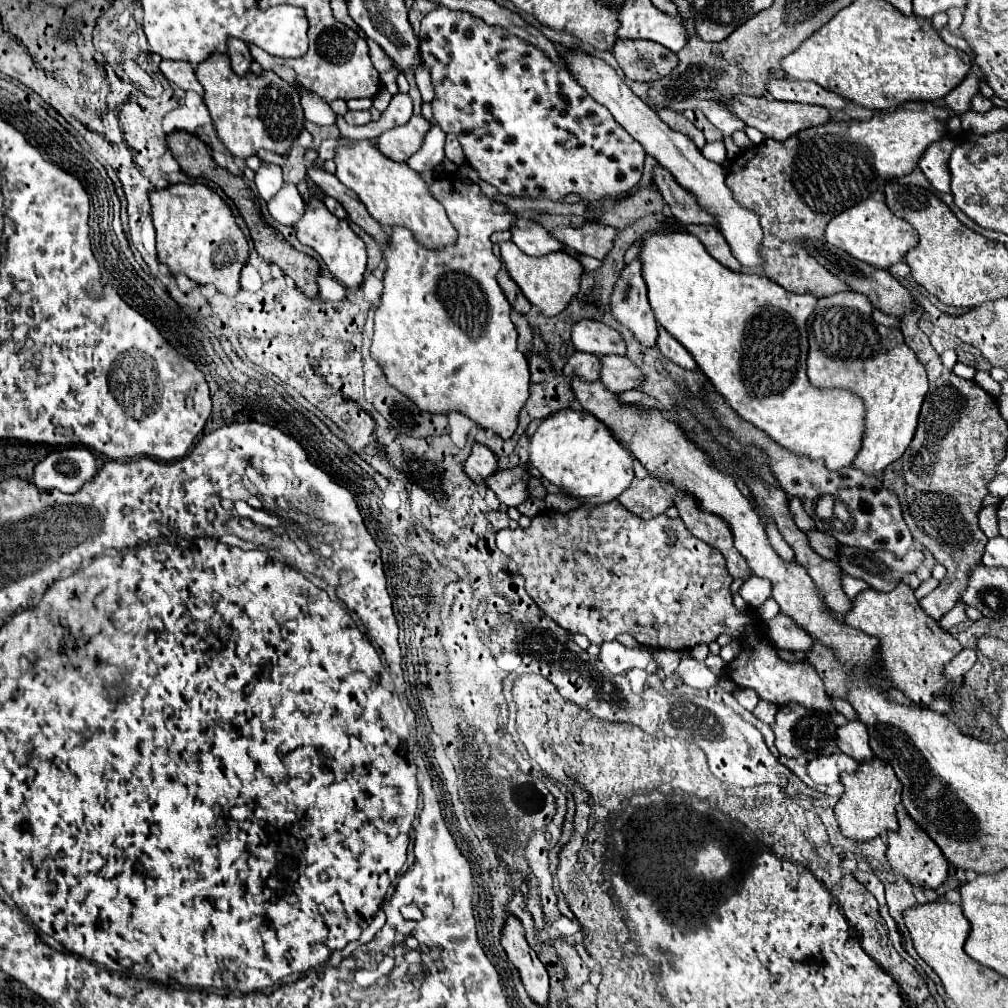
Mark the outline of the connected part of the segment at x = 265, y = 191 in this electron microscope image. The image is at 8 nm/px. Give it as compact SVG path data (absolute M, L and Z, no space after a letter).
M263 163L255 171L255 185L259 189L261 199L269 201L281 187L283 187L283 177L281 177L281 167L273 163Z

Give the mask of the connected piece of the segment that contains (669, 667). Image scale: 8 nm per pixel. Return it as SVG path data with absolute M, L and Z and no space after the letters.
M651 649L651 653L653 653L655 663L661 665L667 675L671 675L671 671L675 671L679 661L683 659L683 653L673 653L673 651L659 651L659 649L655 651L655 649Z

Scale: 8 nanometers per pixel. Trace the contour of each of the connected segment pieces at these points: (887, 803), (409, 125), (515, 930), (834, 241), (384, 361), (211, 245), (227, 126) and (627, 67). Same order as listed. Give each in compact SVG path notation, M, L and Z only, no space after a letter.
M873 757L873 761L859 763L857 773L841 773L841 783L845 791L835 805L835 815L845 837L869 841L883 835L885 831L897 829L895 807L901 803L901 783L897 781L891 765L885 765L885 761L879 757Z
M413 115L403 127L395 127L379 135L377 149L393 161L407 161L415 151L421 149L429 127L431 125L423 115Z
M507 915L505 919L501 945L507 951L509 961L519 969L527 993L533 997L533 1001L537 1001L537 1005L545 1005L549 997L549 975L535 951L527 945L523 925L515 915Z
M867 199L863 203L857 203L849 209L845 209L843 213L839 213L837 217L833 217L827 225L827 233L825 233L827 243L845 249L849 255L875 265L875 267L883 267L889 269L891 265L903 261L903 257L917 245L919 235L917 231L903 219L895 217L889 207L881 201L875 199Z
M437 179L431 185L431 193L437 201L443 203L443 207L447 209L447 215L453 217L453 225L459 231L457 243L455 245L447 245L441 251L429 251L423 245L419 245L413 237L413 233L405 227L393 227L393 235L391 235L391 243L383 249L385 253L385 261L387 261L387 271L385 271L385 289L381 295L381 305L375 311L375 335L373 335L373 345L371 345L371 355L373 359L377 359L377 363L383 367L387 381L401 391L405 397L409 397L421 411L433 411L433 413L449 413L449 411L459 411L463 415L467 415L469 419L473 419L475 423L479 423L485 429L493 429L501 439L511 439L511 435L517 429L517 415L523 407L523 403L529 397L529 365L523 353L517 351L517 331L515 325L511 323L509 315L511 315L511 305L505 299L495 275L497 269L501 269L501 261L493 255L491 251L491 233L495 231L507 231L511 227L511 223L515 219L519 219L515 213L511 213L503 203L497 203L489 197L485 197L479 189L479 185L475 183L463 183L459 179Z
M177 183L149 193L151 217L157 231L157 255L175 275L185 273L199 285L215 285L225 295L239 291L239 271L247 259L247 239L229 205L203 183Z
M215 55L209 61L203 61L195 75L205 89L205 105L213 117L217 135L221 143L239 159L255 155L257 149L269 149L279 155L285 155L295 143L303 129L303 109L299 105L299 91L279 79L273 71L263 71L261 75L245 73L243 77L235 75L229 63L229 57Z
M619 39L613 45L613 57L617 59L627 79L645 83L653 83L669 75L677 65L677 55L667 51L663 45L643 39Z

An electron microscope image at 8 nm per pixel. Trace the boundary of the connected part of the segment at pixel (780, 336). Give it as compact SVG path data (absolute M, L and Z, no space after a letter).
M691 233L653 235L643 245L639 257L643 261L643 277L657 323L685 345L717 393L721 393L743 419L769 433L779 445L793 449L793 453L823 459L833 471L853 463L865 435L865 407L861 397L847 389L817 389L805 375L807 319L817 303L813 295L795 295L763 275L727 269L717 263Z

